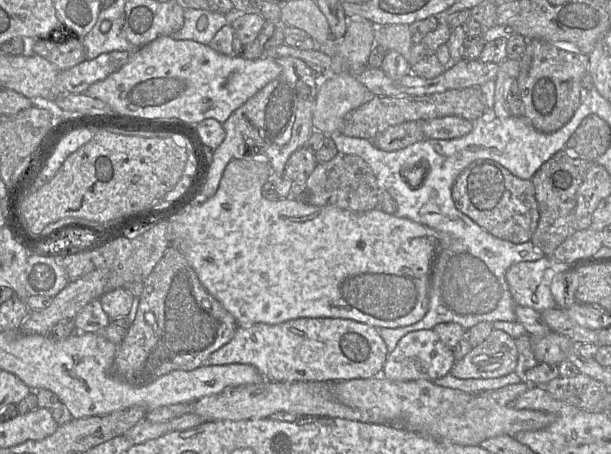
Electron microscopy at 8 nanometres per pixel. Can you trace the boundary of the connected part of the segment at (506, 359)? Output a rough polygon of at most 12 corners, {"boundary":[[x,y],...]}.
{"boundary":[[490,335],[451,368],[462,378],[515,371],[515,339]]}

